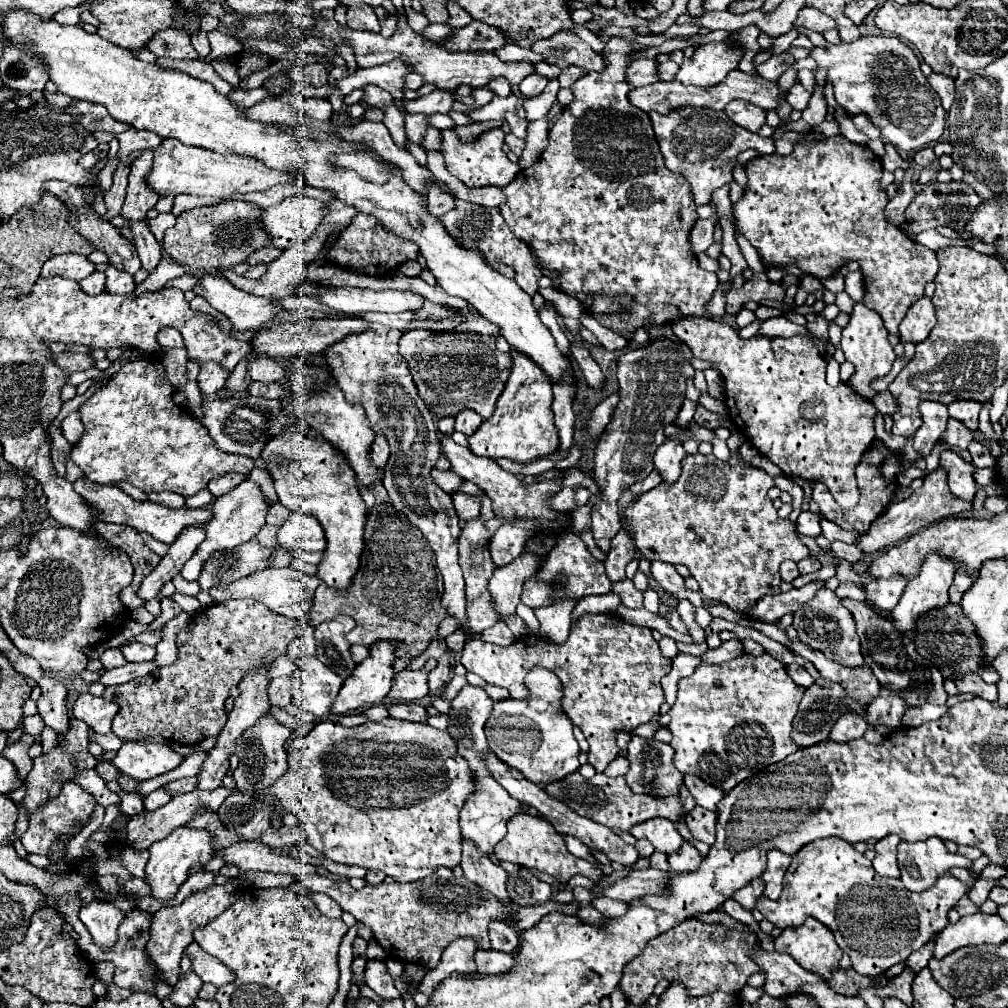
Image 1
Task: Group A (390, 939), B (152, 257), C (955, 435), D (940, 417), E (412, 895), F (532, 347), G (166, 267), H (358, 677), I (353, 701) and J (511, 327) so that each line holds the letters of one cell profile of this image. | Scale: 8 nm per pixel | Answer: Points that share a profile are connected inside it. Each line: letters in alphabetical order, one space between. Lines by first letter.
A E
B
C
D
F J
G
H I

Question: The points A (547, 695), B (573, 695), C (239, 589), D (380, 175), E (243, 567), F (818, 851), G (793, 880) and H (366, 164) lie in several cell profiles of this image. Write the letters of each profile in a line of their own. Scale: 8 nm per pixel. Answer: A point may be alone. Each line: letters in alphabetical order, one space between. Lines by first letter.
A
B
C
D H
E
F G

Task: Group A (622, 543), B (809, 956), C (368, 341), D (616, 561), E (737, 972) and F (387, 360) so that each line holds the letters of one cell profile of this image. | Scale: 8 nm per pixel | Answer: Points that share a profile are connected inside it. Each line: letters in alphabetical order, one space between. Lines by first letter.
A D
B
C F
E

